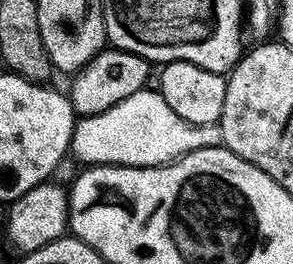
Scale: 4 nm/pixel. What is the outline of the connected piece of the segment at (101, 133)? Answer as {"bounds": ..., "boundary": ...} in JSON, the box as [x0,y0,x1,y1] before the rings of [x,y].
{"bounds":[83,86,228,170],"boundary":[[[147,86],[108,116],[87,125],[83,131],[84,152],[100,170],[160,170],[165,166],[182,164],[199,152],[213,152],[228,143],[223,119],[195,120],[183,116],[177,108],[170,106],[170,102],[166,102],[160,90],[150,90]]]}

